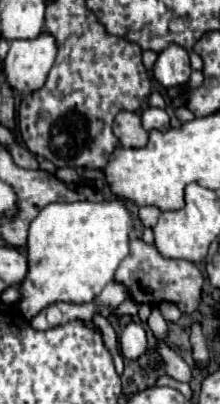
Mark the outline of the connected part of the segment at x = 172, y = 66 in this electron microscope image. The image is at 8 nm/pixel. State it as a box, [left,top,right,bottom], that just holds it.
[154,43,190,87]

